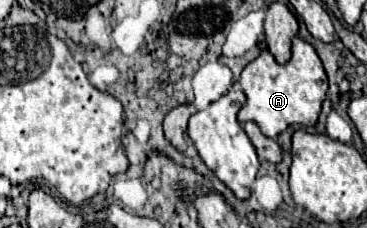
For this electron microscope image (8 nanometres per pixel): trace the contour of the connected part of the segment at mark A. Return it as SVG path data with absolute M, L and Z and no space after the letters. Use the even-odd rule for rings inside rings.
M295 38L293 54L287 64L283 66L277 64L275 58L265 50L257 60L245 66L239 86L247 96L245 106L239 110L239 122L245 124L253 120L259 124L261 132L267 138L277 138L277 134L291 124L303 124L303 126L317 124L321 104L327 94L327 74L315 48Z

